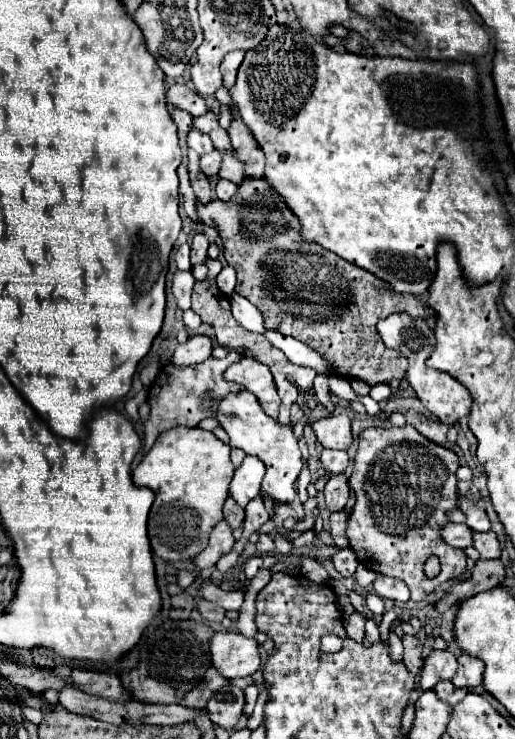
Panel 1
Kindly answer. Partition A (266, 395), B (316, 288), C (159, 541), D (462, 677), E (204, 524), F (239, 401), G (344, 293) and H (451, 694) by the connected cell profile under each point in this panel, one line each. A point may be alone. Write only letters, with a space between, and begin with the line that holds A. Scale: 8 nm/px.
A
B G
C E
D
F
H

